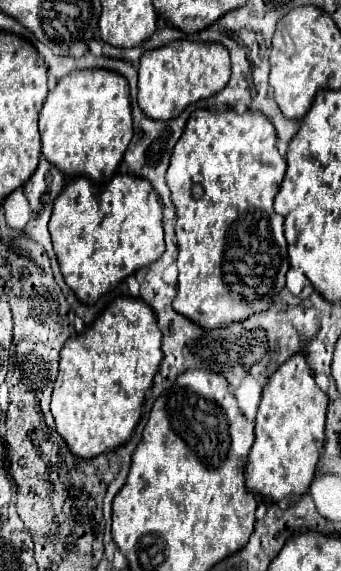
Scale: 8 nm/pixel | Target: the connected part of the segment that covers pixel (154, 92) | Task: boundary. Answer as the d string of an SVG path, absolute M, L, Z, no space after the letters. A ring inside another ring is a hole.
M176 40L168 46L146 52L138 70L138 106L148 118L172 120L188 104L220 92L230 78L228 50L214 42Z

